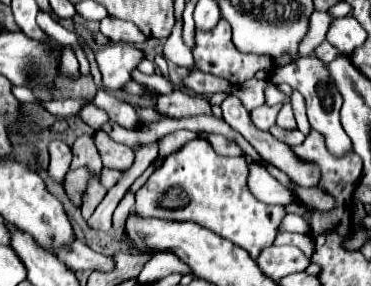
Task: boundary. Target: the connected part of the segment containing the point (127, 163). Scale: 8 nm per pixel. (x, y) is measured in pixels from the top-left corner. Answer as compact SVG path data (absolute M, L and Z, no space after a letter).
M102 130L96 132L94 142L96 142L96 148L100 150L100 156L102 156L104 166L118 168L118 170L126 170L126 168L132 166L132 162L134 162L134 150L130 146L124 146L124 144L114 142Z

